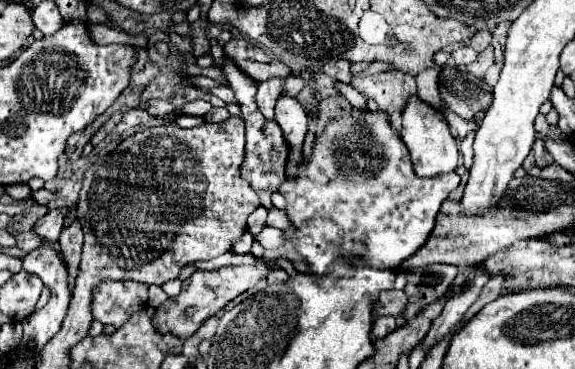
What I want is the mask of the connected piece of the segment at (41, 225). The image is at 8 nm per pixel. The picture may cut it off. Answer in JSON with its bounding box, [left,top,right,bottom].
[34,211,64,241]

